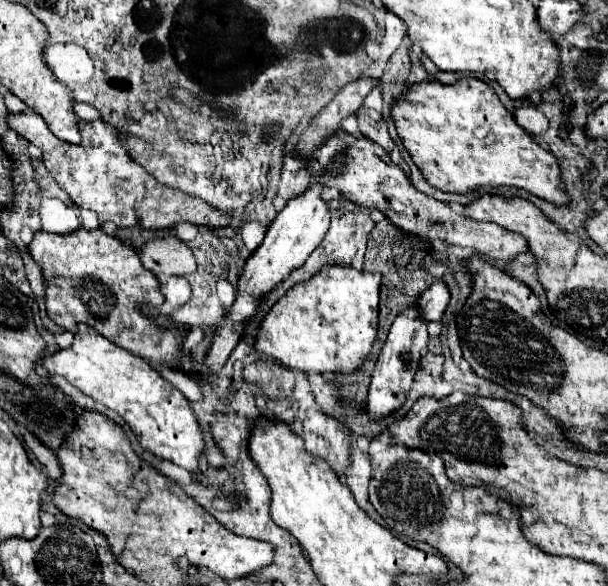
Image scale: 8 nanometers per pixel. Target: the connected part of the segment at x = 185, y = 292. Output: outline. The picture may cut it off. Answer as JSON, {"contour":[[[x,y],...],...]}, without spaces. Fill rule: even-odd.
{"contour":[[[160,275],[158,281],[160,281],[160,289],[162,289],[164,297],[166,297],[166,303],[162,307],[158,307],[160,315],[170,315],[174,309],[184,305],[192,295],[190,285],[188,285],[188,281],[184,277]]]}

